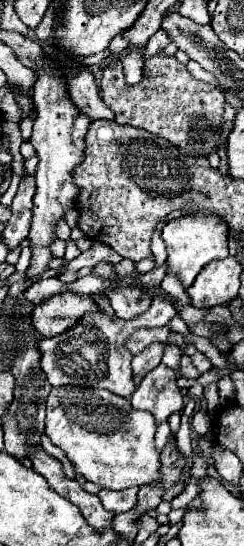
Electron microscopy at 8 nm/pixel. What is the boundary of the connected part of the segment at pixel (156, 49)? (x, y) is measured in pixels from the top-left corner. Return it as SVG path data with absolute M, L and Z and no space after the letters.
M159 30L151 40L149 40L149 44L147 44L147 54L145 54L145 58L149 58L149 56L155 56L155 54L159 54L159 52L163 52L163 48L167 46L171 42L171 38L167 36L167 32L163 32L163 30Z

